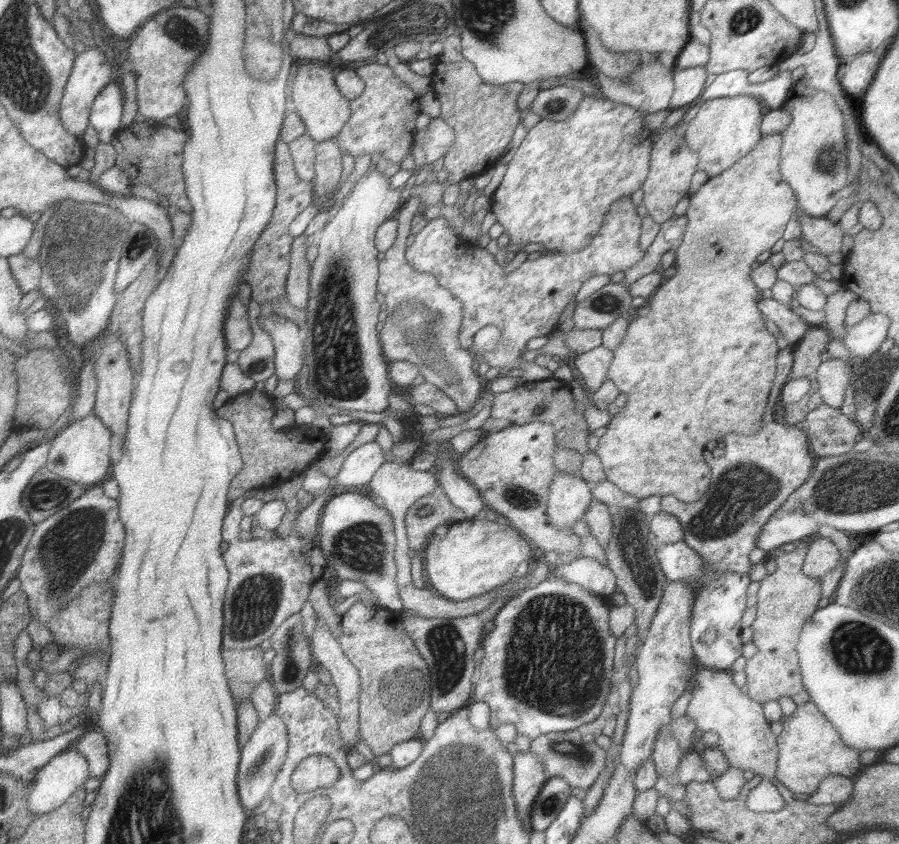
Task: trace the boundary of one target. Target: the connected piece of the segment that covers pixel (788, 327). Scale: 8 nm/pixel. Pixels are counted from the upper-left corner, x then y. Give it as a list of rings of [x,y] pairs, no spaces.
[[[773,298],[769,300],[759,300],[757,310],[763,314],[765,320],[773,322],[783,338],[789,342],[789,348],[795,348],[795,344],[799,344],[807,332],[807,324],[799,318],[799,314],[795,312],[793,306],[781,306],[779,302],[775,302]]]

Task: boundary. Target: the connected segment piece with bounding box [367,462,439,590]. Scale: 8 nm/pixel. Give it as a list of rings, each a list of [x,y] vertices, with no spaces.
[[[393,462],[381,464],[381,468],[367,482],[369,496],[385,506],[385,510],[391,514],[393,524],[395,524],[395,564],[397,564],[395,584],[399,586],[399,590],[405,586],[413,586],[411,584],[411,548],[407,548],[407,536],[405,536],[405,514],[423,496],[435,492],[435,488],[439,488],[439,480],[435,474],[419,472],[419,470],[413,470],[411,466],[399,466]]]

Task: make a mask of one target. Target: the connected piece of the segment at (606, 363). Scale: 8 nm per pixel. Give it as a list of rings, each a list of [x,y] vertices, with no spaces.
[[[597,346],[591,352],[583,352],[583,356],[575,356],[571,360],[571,366],[573,366],[573,372],[579,374],[581,380],[585,382],[585,390],[593,394],[607,380],[611,362],[613,362],[613,352],[609,348]]]

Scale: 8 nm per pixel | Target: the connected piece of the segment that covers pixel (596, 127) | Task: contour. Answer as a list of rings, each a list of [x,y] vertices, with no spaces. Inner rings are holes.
[[[585,96],[579,110],[565,122],[537,122],[509,160],[501,186],[489,196],[491,212],[509,234],[511,244],[543,244],[545,252],[573,252],[585,248],[599,232],[611,204],[623,196],[631,196],[647,180],[655,138],[645,130],[643,116],[647,116],[647,112],[637,112],[635,108],[605,98]]]

